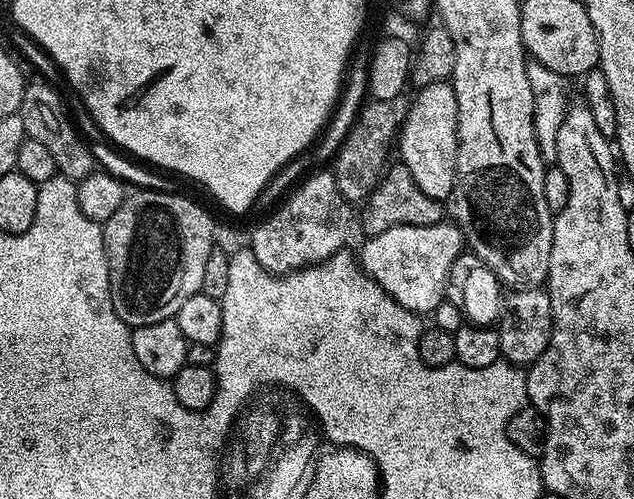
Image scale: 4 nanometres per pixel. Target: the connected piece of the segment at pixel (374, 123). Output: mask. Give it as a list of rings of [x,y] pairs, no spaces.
[[[368,101],[363,104],[349,129],[348,136],[334,156],[334,174],[342,197],[349,201],[367,200],[372,190],[379,185],[389,166],[388,153],[393,152],[398,139],[398,111],[388,101]]]

